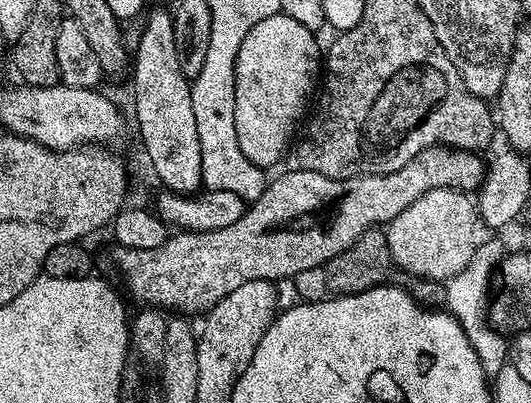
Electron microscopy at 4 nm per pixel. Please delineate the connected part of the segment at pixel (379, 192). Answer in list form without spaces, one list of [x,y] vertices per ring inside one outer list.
[[[434,146],[425,152],[421,152],[413,160],[409,160],[409,164],[405,164],[405,168],[388,174],[358,174],[352,178],[330,178],[329,176],[321,176],[321,172],[294,168],[295,170],[281,175],[280,178],[272,177],[268,181],[267,187],[261,192],[261,196],[248,205],[247,211],[243,213],[241,220],[237,220],[237,224],[228,224],[226,228],[217,228],[213,232],[193,232],[192,230],[175,232],[167,237],[165,244],[161,244],[161,248],[138,250],[137,248],[125,248],[124,246],[116,245],[114,247],[115,266],[119,269],[119,274],[123,277],[123,282],[127,285],[128,292],[137,301],[143,302],[139,304],[144,307],[168,308],[167,306],[172,306],[175,309],[172,311],[178,312],[180,315],[199,316],[213,309],[221,300],[225,300],[225,296],[229,296],[229,292],[241,288],[241,284],[249,284],[249,280],[265,280],[266,282],[277,283],[280,278],[294,279],[299,272],[303,272],[307,268],[326,267],[327,262],[333,260],[333,256],[345,252],[345,248],[349,248],[365,231],[386,227],[388,222],[393,221],[397,216],[401,216],[401,212],[405,212],[405,208],[409,204],[413,204],[413,200],[417,200],[417,196],[425,196],[425,192],[429,192],[433,188],[445,188],[448,186],[454,190],[464,192],[478,191],[479,187],[483,185],[485,173],[485,162],[482,162],[479,158],[482,157],[474,150],[454,150],[452,146]]]

